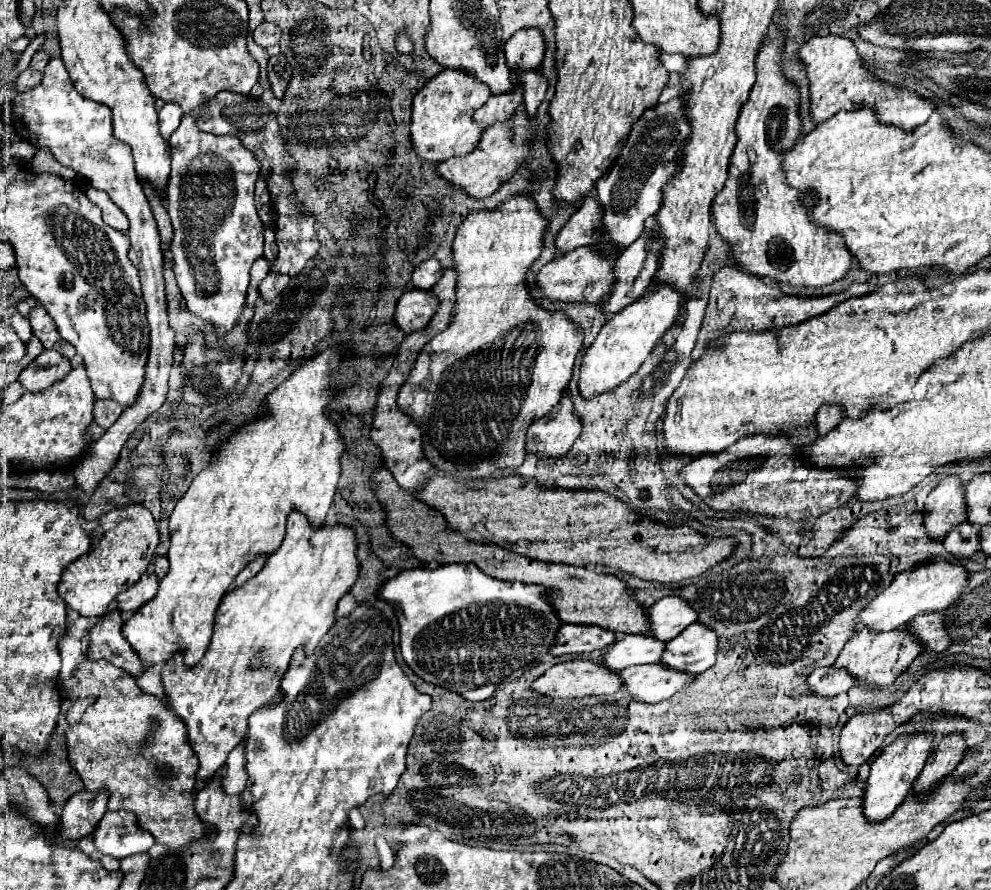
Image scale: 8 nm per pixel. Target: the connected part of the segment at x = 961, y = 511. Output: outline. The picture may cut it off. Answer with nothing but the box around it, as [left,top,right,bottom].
[923,474,967,538]

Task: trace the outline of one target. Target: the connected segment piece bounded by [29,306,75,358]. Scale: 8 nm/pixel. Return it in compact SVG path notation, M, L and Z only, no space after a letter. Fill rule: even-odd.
M35 306L35 308L29 312L29 322L31 322L33 334L43 342L45 348L59 350L59 352L61 352L63 356L67 356L67 358L73 358L73 356L75 356L75 348L73 348L71 344L67 344L67 342L59 336L53 320L47 316L47 312L43 310L43 306Z

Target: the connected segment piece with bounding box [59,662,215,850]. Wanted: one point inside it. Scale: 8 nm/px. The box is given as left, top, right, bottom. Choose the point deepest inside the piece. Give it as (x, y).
(120, 739)

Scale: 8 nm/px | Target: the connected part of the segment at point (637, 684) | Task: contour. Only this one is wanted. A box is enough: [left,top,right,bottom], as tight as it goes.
[621,664,697,702]

